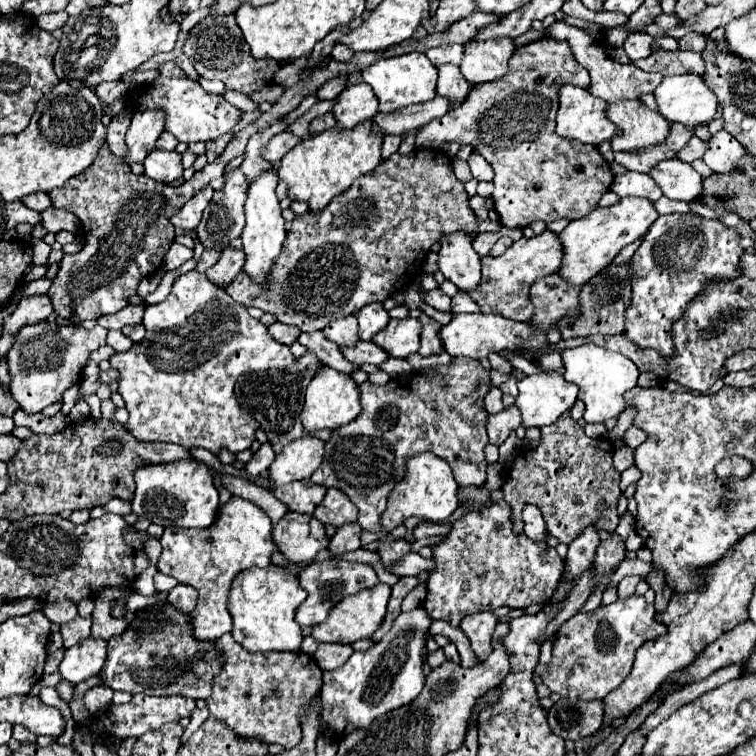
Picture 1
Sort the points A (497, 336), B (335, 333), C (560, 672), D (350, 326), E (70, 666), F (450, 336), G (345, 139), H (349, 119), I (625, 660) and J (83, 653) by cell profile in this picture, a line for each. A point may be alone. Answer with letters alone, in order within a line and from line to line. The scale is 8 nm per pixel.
A F
B D
C I
E J
G
H

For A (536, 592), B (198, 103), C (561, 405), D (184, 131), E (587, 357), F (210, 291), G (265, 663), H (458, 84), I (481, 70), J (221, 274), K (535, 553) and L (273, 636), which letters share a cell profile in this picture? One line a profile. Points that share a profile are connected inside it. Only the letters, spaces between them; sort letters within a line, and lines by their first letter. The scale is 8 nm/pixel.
A K
B D
C
E
F
G
H
I
J
L

